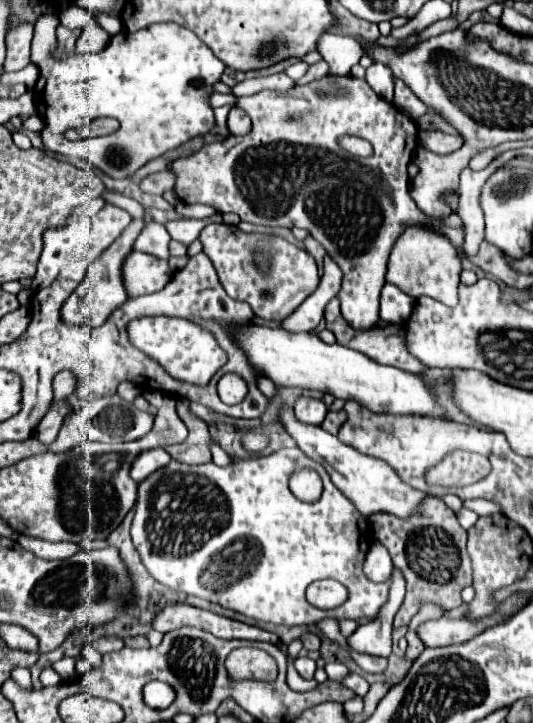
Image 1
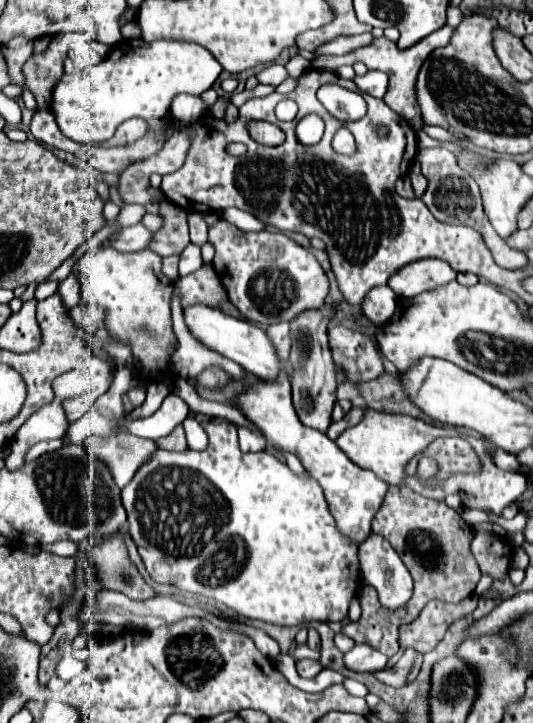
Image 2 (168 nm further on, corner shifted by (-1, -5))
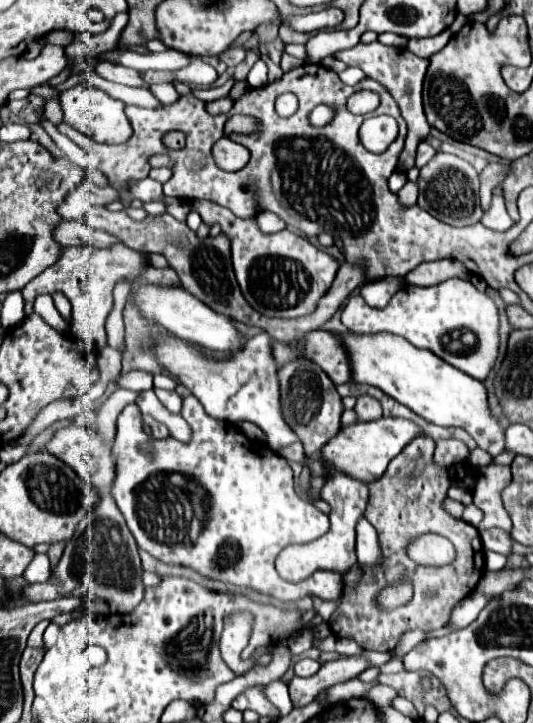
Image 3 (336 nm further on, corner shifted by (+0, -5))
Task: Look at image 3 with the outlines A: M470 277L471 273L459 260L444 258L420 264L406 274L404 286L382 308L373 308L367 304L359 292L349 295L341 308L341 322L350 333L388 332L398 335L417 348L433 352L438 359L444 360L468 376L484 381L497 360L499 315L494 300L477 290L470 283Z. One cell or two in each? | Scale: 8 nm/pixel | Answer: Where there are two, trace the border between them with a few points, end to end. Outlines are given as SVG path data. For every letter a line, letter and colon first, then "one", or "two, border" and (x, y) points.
A: two, border (468, 279), (450, 277), (433, 285), (405, 283)

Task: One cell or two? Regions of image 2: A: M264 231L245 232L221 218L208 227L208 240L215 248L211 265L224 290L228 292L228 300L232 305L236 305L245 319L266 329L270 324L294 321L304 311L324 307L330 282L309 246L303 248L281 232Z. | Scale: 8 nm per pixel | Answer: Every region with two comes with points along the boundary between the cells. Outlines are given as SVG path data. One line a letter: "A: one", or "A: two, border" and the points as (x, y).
A: one

